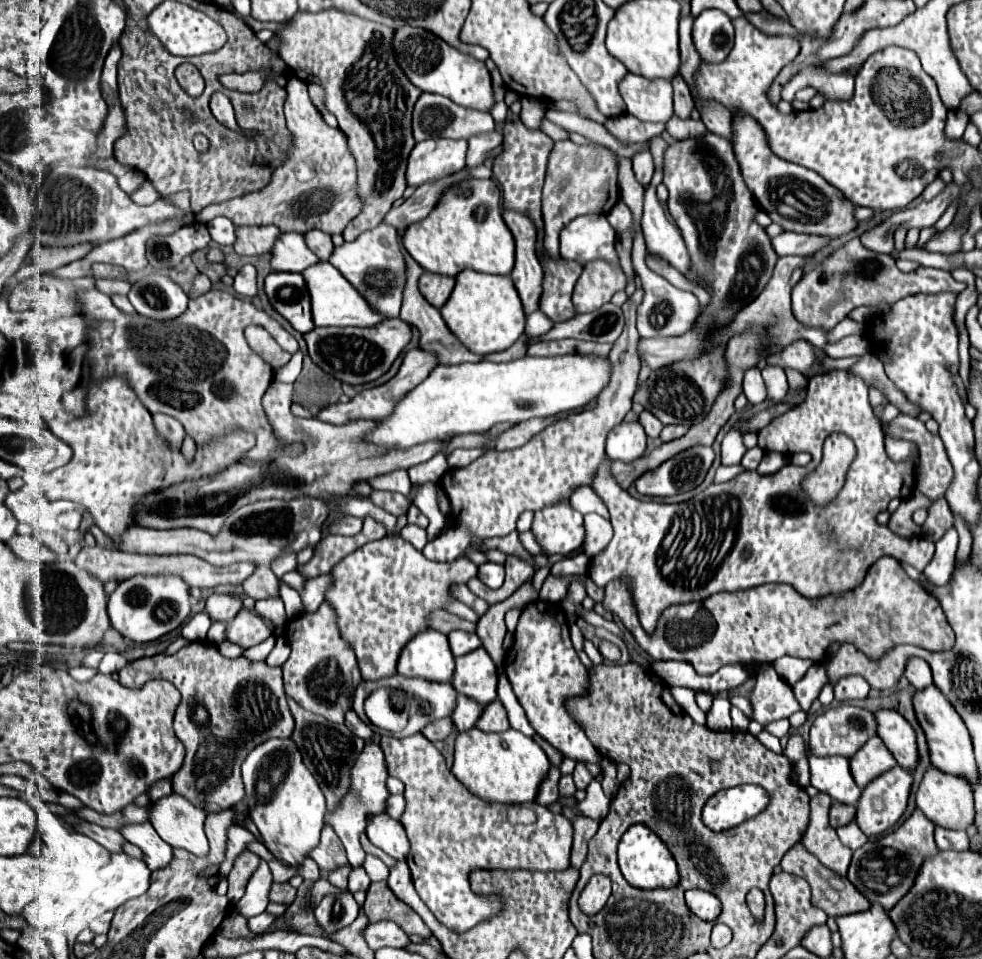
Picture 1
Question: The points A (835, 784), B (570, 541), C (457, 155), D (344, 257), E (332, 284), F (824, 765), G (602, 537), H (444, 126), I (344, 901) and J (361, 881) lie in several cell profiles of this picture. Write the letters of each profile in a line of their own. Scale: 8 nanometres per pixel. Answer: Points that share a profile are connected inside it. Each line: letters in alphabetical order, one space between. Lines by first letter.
A F
B
C
D
E
G
H
I
J

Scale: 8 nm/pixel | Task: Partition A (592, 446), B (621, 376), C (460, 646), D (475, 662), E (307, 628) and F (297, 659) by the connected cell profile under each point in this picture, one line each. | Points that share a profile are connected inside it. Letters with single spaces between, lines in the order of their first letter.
A B
C
D
E F

